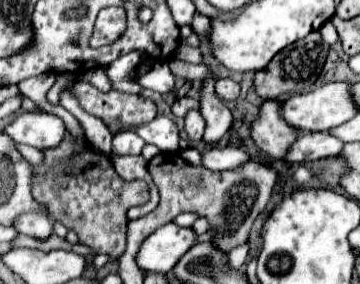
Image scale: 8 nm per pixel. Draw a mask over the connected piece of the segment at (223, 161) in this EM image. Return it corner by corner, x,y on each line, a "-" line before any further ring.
211,149
205,153
205,167
211,171
225,171
225,169
237,169
245,161
249,161
249,155
243,149

